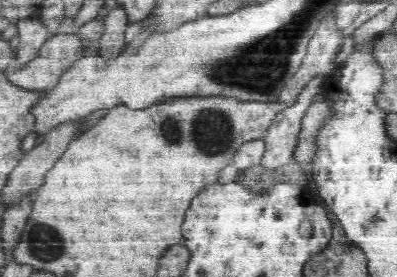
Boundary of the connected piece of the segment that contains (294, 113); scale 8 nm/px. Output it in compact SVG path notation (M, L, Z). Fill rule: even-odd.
M323 76L311 80L294 106L281 112L262 136L265 143L263 166L277 168L294 159L302 132L302 120L314 98L323 90Z

